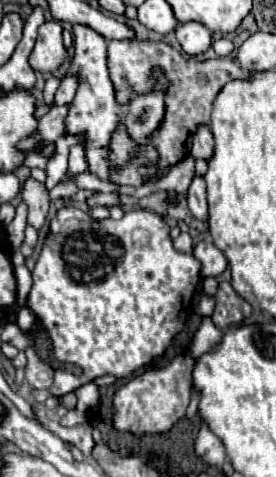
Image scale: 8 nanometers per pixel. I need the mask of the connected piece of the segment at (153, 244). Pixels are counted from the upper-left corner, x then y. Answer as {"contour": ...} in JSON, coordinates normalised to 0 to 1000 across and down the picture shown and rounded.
{"contour":[[[221,436],[207,444],[199,457],[185,461],[185,491],[141,532],[141,545],[127,553],[120,566],[120,608],[98,625],[98,642],[134,658],[134,667],[149,671],[156,688],[178,696],[185,713],[192,713],[192,738],[207,746],[207,755],[221,759],[257,759],[279,763],[293,771],[293,788],[272,784],[199,784],[199,801],[185,809],[185,822],[199,830],[228,830],[250,826],[264,818],[279,818],[286,809],[337,801],[351,788],[373,784],[417,784],[431,792],[475,792],[504,771],[518,771],[525,763],[540,763],[547,755],[562,755],[569,746],[583,746],[598,738],[598,730],[620,721],[620,713],[663,692],[678,658],[699,642],[699,621],[707,621],[707,604],[721,595],[721,545],[699,541],[699,532],[656,532],[627,520],[620,499],[612,499],[612,474],[591,465],[583,453],[533,444],[533,440],[496,440],[496,444],[460,444],[438,461],[337,461],[315,444],[286,440],[286,436]]]}

